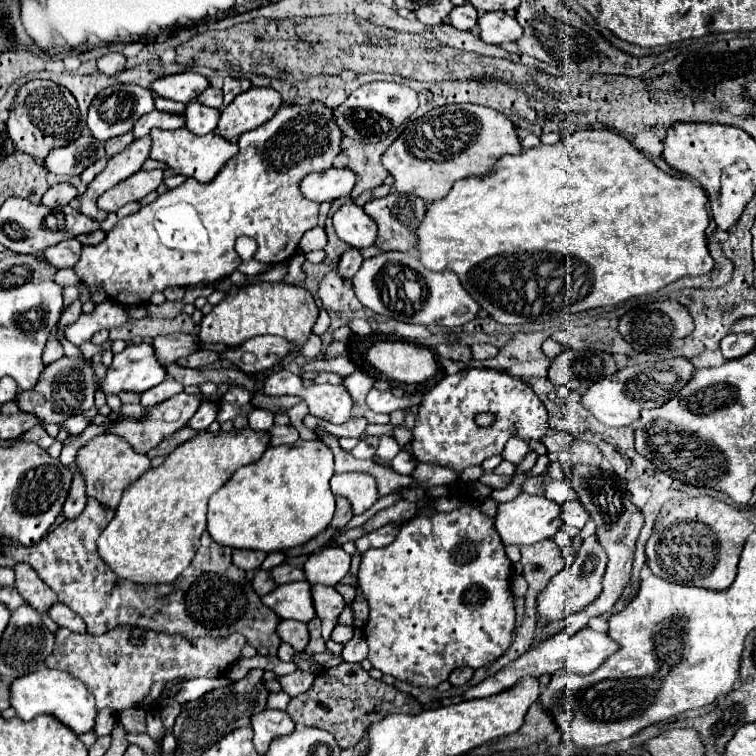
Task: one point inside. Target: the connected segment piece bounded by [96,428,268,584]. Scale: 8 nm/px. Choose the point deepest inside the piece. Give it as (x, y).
(155, 533)

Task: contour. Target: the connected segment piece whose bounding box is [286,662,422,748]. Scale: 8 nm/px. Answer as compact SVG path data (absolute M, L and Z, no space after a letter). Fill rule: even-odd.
M340 662L338 666L328 668L324 674L316 676L310 690L294 696L286 712L298 726L324 728L336 738L340 748L350 748L362 740L364 730L372 722L378 722L386 714L394 714L394 712L418 714L422 712L422 706L414 696L402 694L400 690L384 684L382 680L374 680L360 664Z

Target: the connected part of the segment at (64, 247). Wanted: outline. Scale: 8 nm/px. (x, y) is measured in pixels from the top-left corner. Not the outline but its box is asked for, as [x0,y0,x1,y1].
[42,238,82,268]

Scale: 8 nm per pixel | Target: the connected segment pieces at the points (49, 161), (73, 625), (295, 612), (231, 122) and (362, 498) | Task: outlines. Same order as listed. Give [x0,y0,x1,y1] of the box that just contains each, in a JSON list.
[[46,136,104,174],[48,602,86,634],[262,580,316,622],[216,88,282,140],[330,472,378,514]]

